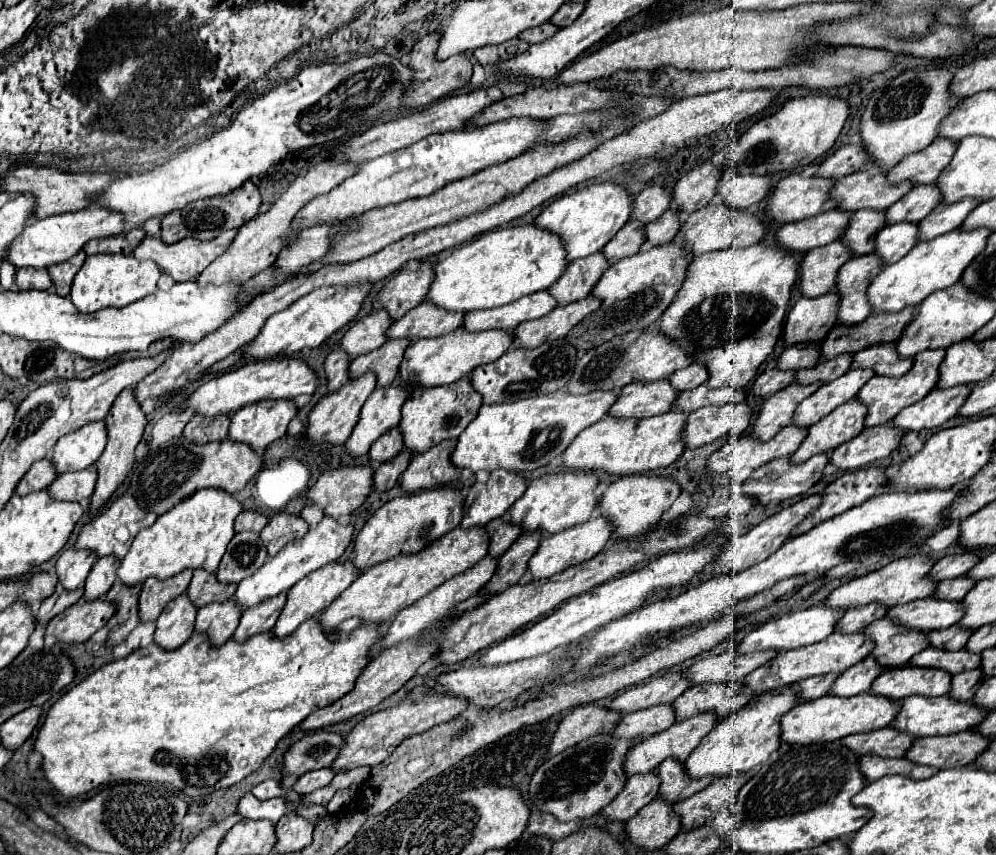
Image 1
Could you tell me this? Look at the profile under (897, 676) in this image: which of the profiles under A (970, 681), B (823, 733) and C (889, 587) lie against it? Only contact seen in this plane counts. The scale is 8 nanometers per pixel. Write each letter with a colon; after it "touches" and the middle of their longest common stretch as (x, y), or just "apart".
A: touches (950, 684)
B: touches (881, 696)
C: apart

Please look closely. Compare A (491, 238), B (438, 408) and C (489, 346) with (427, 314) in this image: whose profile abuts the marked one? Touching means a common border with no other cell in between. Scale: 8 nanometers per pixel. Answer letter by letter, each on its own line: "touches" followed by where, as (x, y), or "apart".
A: touches (442, 310)
B: apart
C: touches (435, 338)

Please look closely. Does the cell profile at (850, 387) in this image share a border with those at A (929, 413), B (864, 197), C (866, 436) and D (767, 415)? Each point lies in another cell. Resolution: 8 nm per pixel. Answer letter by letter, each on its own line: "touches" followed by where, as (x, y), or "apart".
A: apart
B: apart
C: apart
D: touches (801, 401)

